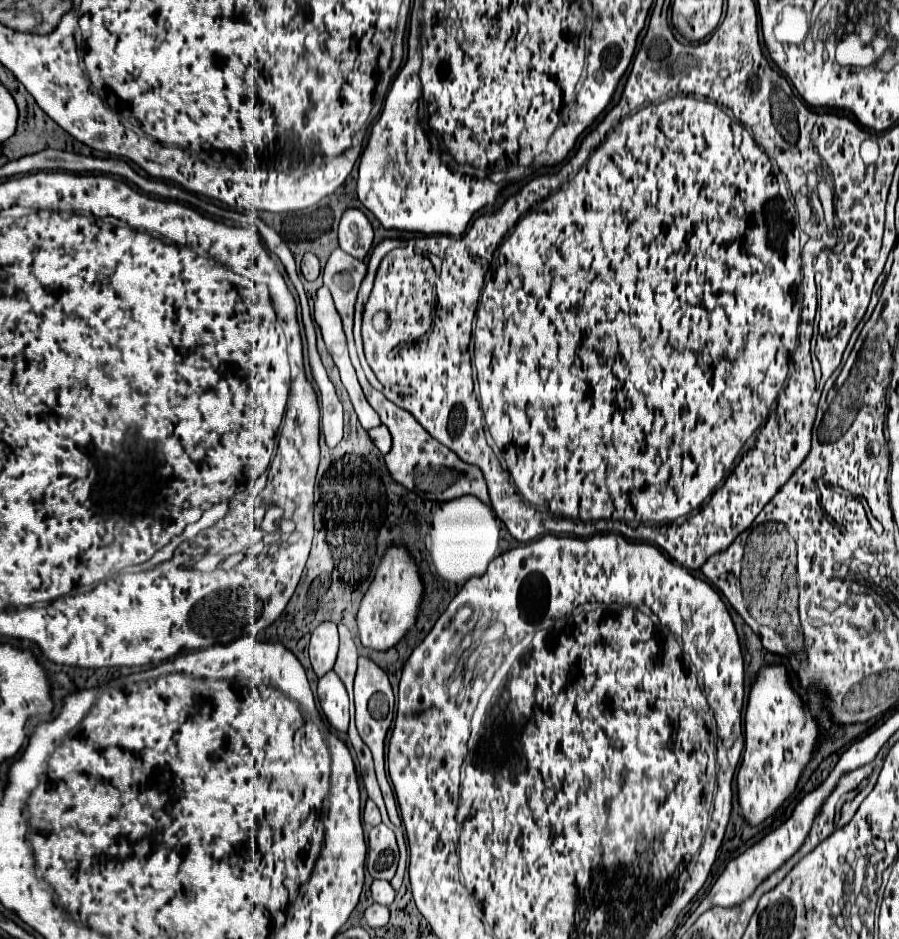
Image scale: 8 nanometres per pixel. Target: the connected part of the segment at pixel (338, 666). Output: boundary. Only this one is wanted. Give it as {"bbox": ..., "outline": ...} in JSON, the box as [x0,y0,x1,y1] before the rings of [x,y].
{"bbox":[333,624,357,690],"outline":[[[339,624],[339,636],[341,636],[339,656],[337,656],[333,670],[339,674],[339,678],[347,686],[347,690],[353,690],[353,678],[355,678],[355,670],[357,670],[357,648],[355,648],[353,636],[345,624]]]}

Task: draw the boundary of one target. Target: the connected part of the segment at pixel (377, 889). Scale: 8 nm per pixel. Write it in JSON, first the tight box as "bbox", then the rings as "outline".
{"bbox":[371,880,395,906],"outline":[[[375,880],[373,886],[371,886],[371,894],[373,894],[373,900],[377,904],[383,904],[383,906],[389,906],[393,900],[395,900],[395,890],[393,886],[387,882],[387,880]]]}

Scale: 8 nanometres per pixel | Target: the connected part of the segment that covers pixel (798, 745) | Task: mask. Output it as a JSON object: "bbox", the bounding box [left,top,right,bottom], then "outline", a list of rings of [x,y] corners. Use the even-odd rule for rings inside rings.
{"bbox":[737,666,817,824],"outline":[[[765,666],[751,688],[744,719],[745,749],[737,772],[739,804],[749,824],[761,824],[795,790],[803,768],[817,750],[817,724],[791,690],[783,666]]]}

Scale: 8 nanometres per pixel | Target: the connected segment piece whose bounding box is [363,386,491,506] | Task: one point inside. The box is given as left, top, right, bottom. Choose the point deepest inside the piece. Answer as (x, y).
(421, 464)

